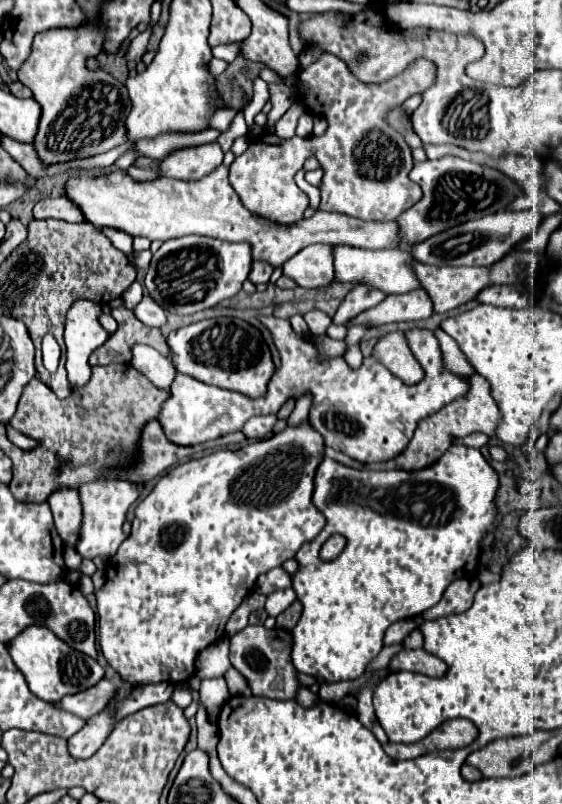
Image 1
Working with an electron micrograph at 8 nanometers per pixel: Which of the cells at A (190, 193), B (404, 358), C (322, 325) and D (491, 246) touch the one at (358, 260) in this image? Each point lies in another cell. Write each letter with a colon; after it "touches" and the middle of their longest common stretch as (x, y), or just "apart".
A: touches (367, 248)
B: apart
C: apart
D: touches (410, 252)

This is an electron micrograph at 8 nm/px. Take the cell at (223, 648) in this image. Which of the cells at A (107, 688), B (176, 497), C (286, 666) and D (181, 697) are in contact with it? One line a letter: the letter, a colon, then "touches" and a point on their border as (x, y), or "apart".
A: apart
B: touches (203, 650)
C: touches (229, 651)
D: apart

